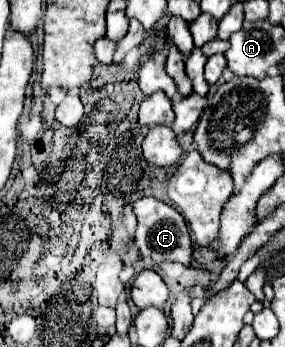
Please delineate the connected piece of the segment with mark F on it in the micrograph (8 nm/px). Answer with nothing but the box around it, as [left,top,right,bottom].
[135,197,193,265]

